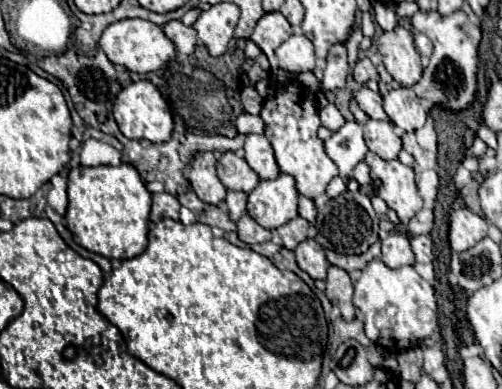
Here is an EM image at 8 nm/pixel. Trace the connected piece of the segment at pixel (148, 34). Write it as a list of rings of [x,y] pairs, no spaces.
[[[122,19],[116,23],[110,23],[100,39],[100,47],[108,55],[108,59],[114,65],[124,65],[128,71],[134,73],[150,73],[158,71],[166,63],[170,63],[176,57],[176,47],[174,43],[164,35],[162,27],[146,21],[146,19]]]

